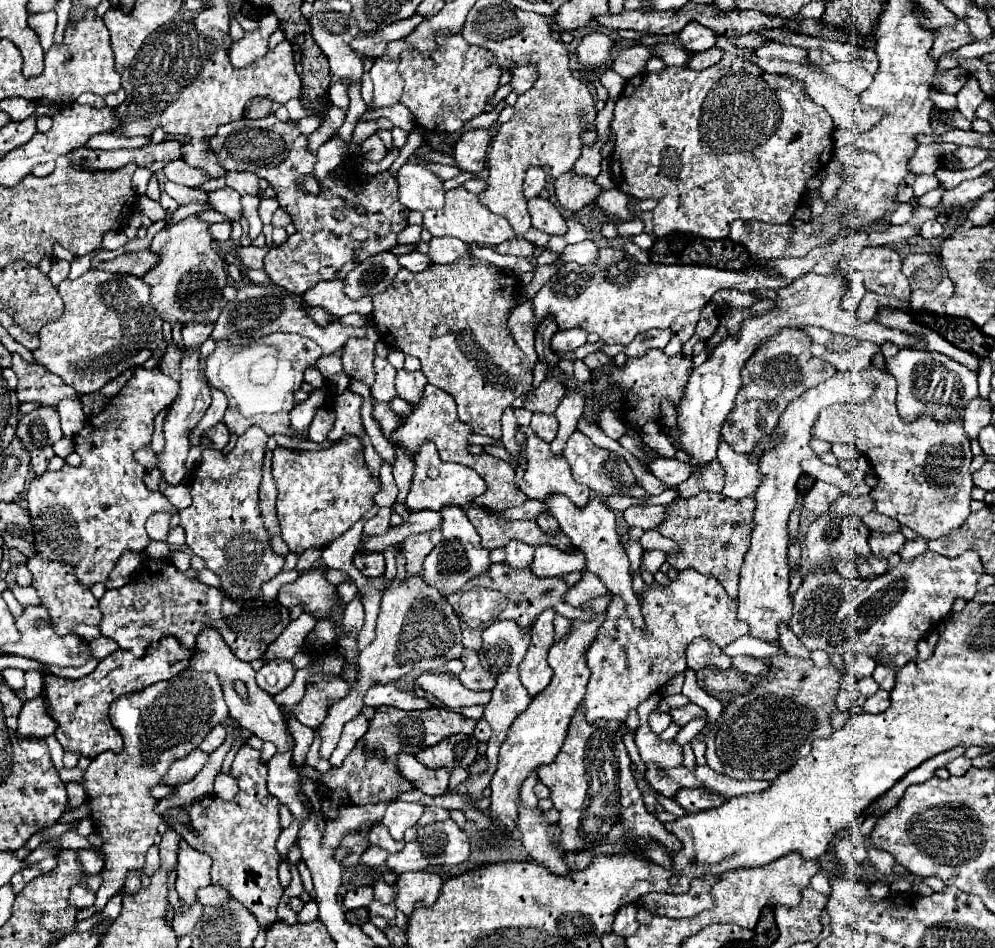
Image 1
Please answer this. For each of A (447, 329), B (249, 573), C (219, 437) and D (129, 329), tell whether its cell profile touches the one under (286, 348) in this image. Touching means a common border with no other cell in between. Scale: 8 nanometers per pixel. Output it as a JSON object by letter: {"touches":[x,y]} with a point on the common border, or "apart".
{"A":"apart","B":{"touches":[259,427]},"C":{"touches":[226,426]},"D":"apart"}

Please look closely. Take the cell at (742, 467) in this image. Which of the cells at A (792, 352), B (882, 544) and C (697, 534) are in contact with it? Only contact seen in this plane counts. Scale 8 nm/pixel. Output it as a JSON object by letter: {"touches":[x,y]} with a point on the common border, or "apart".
{"A":{"touches":[732,447]},"B":"apart","C":{"touches":[735,498]}}

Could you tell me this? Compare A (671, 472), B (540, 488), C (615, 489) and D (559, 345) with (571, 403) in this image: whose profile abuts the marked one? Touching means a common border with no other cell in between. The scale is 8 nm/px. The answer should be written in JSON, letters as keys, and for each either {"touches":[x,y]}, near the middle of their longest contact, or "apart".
{"A":"apart","B":{"touches":[551,451]},"C":{"touches":[566,441]},"D":"apart"}

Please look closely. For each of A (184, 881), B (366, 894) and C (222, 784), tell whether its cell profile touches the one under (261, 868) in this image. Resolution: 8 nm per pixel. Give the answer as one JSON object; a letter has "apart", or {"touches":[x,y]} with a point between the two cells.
{"A":{"touches":[203,853]},"B":"apart","C":{"touches":[235,794]}}

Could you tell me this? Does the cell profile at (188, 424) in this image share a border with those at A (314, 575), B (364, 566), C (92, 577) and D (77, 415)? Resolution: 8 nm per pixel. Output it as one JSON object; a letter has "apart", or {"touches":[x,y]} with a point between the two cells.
{"A":"apart","B":"apart","C":{"touches":[175,396]},"D":"apart"}

